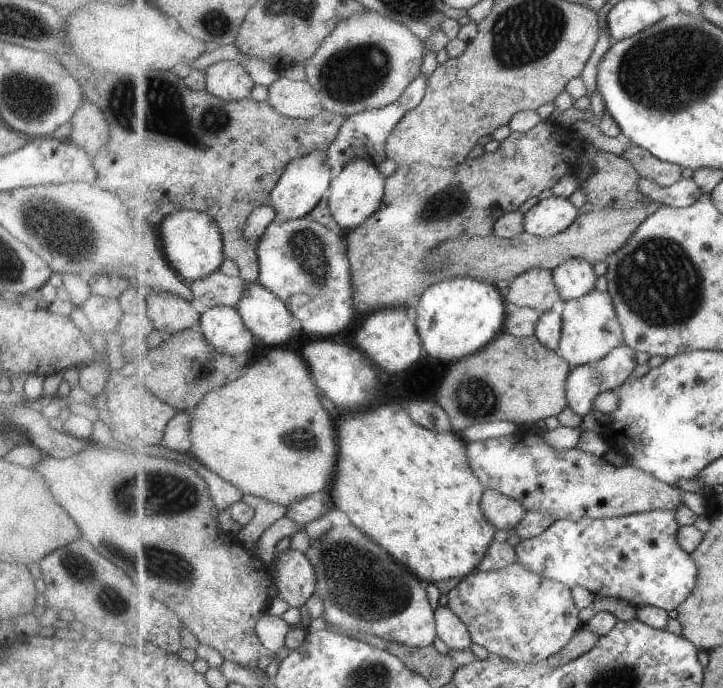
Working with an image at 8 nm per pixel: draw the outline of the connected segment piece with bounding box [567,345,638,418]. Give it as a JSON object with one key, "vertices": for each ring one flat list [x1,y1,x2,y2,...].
{"vertices":[[620,345,597,364,585,364,573,368,567,378,567,406,581,418,587,416,593,408,595,395,622,386,633,374,637,365,637,352,628,345]]}

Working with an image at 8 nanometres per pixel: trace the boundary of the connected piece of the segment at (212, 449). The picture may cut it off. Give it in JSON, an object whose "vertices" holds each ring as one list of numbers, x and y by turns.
{"vertices":[[276,348,269,354,258,354,247,374,208,392,195,408,189,410,193,416,193,446,189,457,240,488,244,495,264,498,286,507,325,491,332,487,337,476,339,432,325,410,321,396,311,366,299,352]]}

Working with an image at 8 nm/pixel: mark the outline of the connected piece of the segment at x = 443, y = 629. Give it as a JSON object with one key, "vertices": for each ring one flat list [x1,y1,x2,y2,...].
{"vertices":[[448,605,435,610,438,636,451,650,467,650,471,646,471,632,462,618,459,618]]}

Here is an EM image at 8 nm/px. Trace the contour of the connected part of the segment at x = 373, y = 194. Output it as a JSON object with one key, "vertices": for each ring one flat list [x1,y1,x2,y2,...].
{"vertices":[[356,159,349,162,343,172,334,177,327,194,330,209,335,216,338,228,345,233,350,232,353,228,361,226,369,216,375,214,381,204,383,204,383,196,385,195,386,179,378,170,375,163,371,163,364,159]]}

